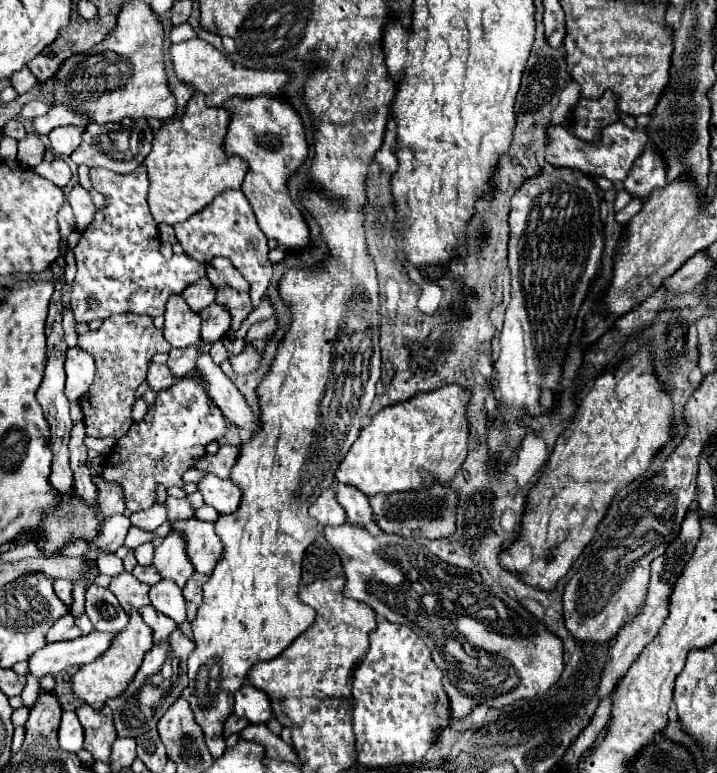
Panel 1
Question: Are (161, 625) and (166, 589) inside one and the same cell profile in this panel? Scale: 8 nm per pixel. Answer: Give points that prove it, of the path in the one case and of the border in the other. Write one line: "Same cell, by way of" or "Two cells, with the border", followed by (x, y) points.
Two cells, with the border (150, 605), (157, 612), (160, 612), (161, 614), (168, 616), (170, 619), (173, 619), (178, 625)

